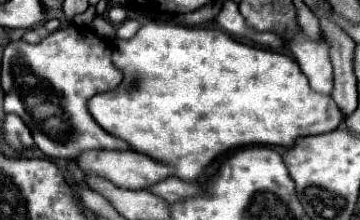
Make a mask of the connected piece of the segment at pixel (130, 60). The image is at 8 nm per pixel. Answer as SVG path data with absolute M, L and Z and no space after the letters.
M150 22L134 38L116 40L112 62L122 70L124 78L114 92L96 94L90 100L90 114L106 132L126 140L132 150L172 164L182 180L202 180L212 160L234 146L270 144L292 148L298 138L332 132L344 120L332 96L316 94L308 86L292 56L242 44L220 28L184 28Z

